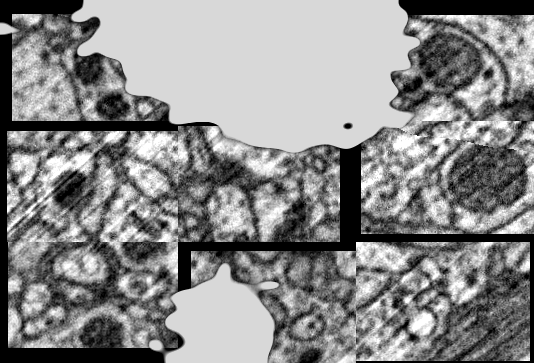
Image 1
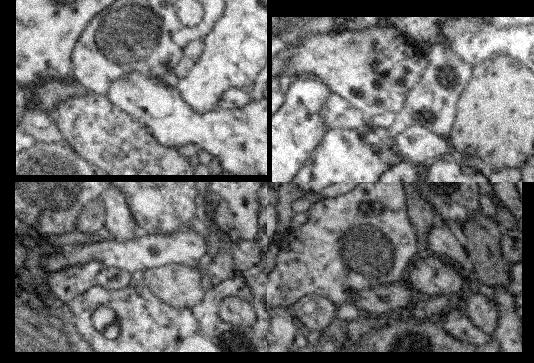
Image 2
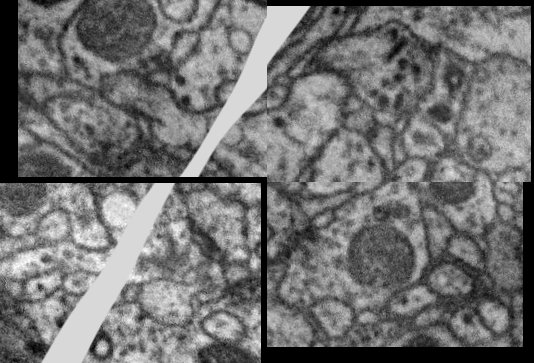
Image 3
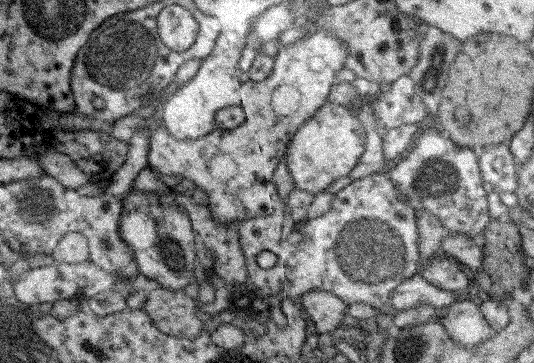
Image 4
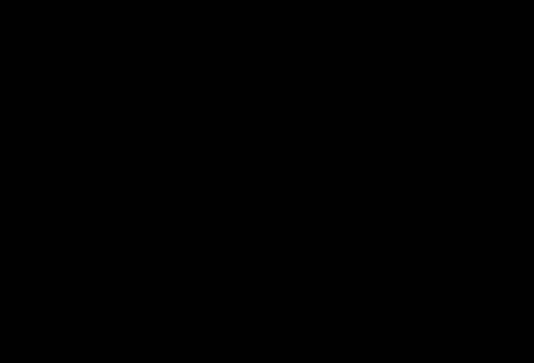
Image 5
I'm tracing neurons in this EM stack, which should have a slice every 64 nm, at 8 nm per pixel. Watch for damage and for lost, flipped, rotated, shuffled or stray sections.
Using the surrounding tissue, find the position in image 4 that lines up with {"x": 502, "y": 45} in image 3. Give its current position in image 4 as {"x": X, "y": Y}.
{"x": 490, "y": 18}

